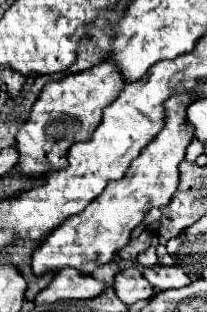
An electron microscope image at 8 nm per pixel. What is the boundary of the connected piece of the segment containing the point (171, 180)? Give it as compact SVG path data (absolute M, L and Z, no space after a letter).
M169 99L167 123L165 123L163 131L159 133L159 139L153 139L151 147L145 147L141 151L139 159L135 159L135 163L131 165L131 171L127 171L127 175L123 179L107 183L105 191L97 199L93 199L79 215L73 215L71 219L61 223L55 231L51 231L51 235L47 235L47 239L31 255L31 269L37 277L47 271L59 271L65 267L73 267L81 275L93 275L93 271L97 267L111 261L117 255L117 251L121 251L129 243L131 231L145 219L149 209L167 205L171 201L171 195L175 193L175 187L179 185L179 163L183 161L185 149L191 143L191 135L187 135L187 131L183 131L183 111L187 107L189 107L189 103L183 103L183 99Z

